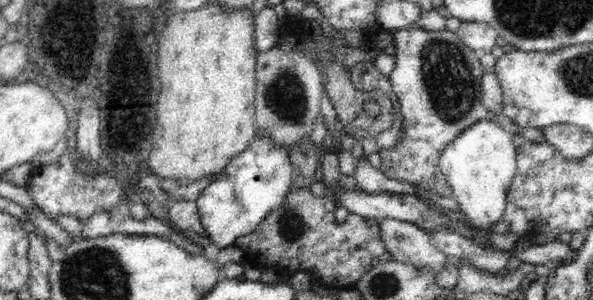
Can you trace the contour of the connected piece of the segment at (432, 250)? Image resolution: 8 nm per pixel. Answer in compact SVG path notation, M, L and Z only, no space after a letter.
M392 218L382 219L379 224L385 251L392 254L392 259L414 267L427 267L434 273L446 267L449 255L430 242L428 232L413 223Z

